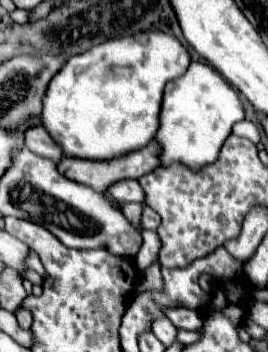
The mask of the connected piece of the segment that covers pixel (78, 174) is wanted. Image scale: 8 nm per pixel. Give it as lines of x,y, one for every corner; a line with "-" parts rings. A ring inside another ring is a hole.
149,142
147,146
115,158
111,162
87,162
83,158
63,158
59,172
69,180
83,182
93,190
107,190
113,182
127,178
141,178
159,166
159,142

